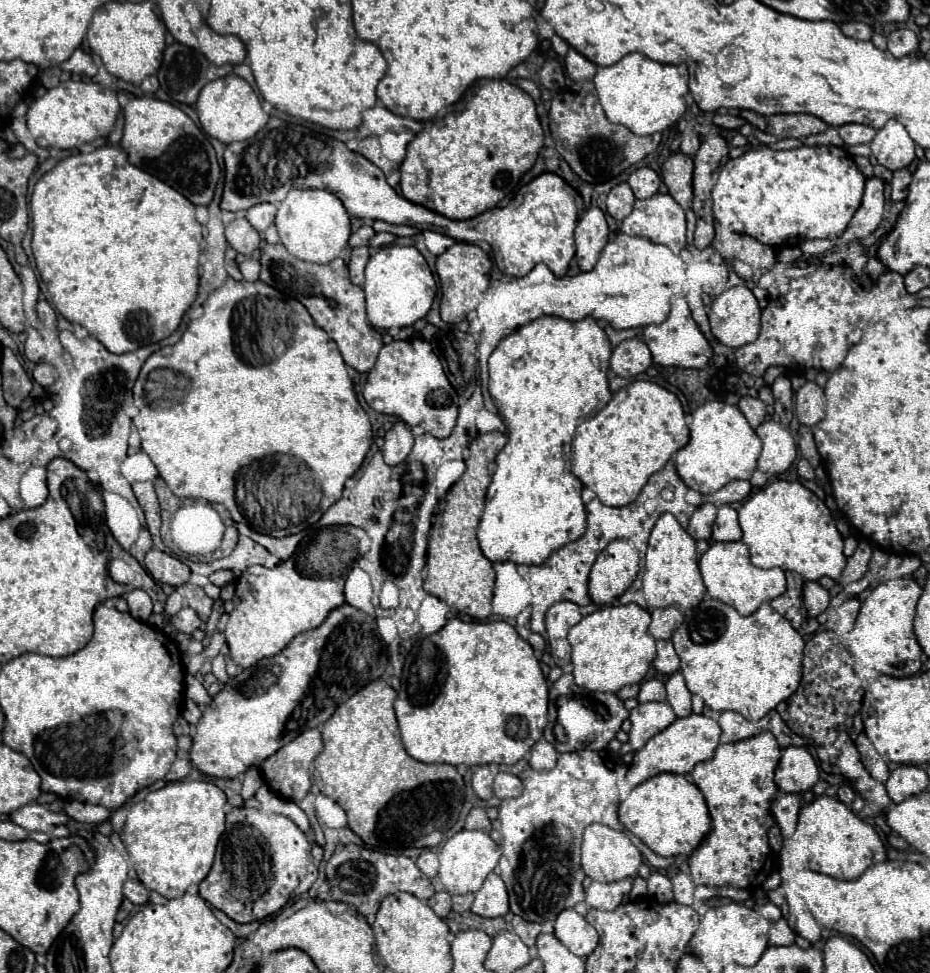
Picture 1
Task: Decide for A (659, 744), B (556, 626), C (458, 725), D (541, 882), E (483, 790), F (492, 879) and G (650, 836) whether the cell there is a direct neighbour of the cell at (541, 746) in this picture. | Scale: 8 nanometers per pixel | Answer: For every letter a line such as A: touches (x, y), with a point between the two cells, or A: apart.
A: apart
B: apart
C: touches (532, 746)
D: touches (545, 770)
E: apart
F: apart
G: apart

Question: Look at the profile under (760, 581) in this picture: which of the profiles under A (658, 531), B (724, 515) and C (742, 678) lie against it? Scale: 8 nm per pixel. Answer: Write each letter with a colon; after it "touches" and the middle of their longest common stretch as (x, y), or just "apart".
A: touches (701, 574)
B: touches (726, 541)
C: touches (733, 606)

